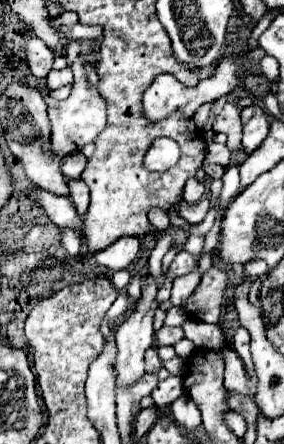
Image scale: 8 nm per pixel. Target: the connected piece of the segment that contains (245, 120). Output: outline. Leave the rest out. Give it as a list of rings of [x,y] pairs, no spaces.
[[[248,106],[242,108],[242,126],[244,126],[244,136],[242,136],[242,148],[246,154],[254,152],[264,138],[268,136],[268,116],[260,106]]]

